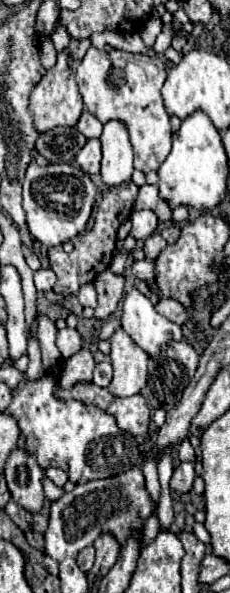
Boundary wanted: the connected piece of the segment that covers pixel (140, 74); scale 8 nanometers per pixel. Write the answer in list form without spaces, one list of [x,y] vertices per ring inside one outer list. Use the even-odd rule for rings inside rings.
[[[89,48],[77,68],[77,86],[83,96],[85,108],[101,122],[123,120],[135,150],[135,168],[141,172],[157,170],[171,152],[171,124],[169,114],[161,100],[161,86],[167,70],[157,56],[141,56],[123,50],[97,50]]]

